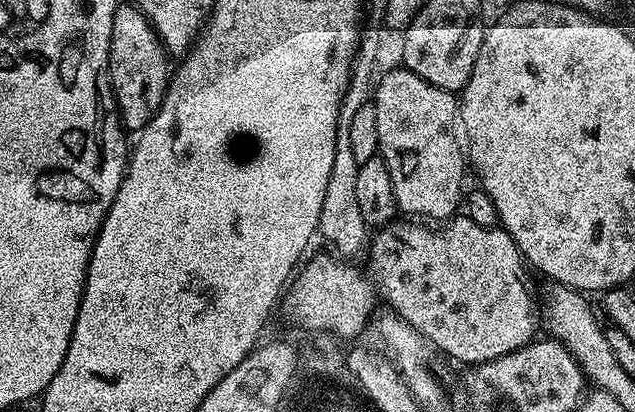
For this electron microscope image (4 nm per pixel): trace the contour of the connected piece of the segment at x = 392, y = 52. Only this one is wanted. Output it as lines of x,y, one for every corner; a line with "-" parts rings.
366,25
361,31
361,41
357,43
357,56
353,60
353,69
349,72
349,87
343,96
343,104
339,112
337,139
335,140
335,164
331,164
331,180
327,180
327,196
323,196
323,212
319,216
319,234
325,237
332,249
341,256
353,256
367,246
367,227
363,216
359,213
359,200
355,197
355,183
359,177
361,163
351,153
351,140
347,138
347,128
359,108
370,105
373,92
379,80
388,70
401,66
403,60
403,37
397,32
381,34
380,25

